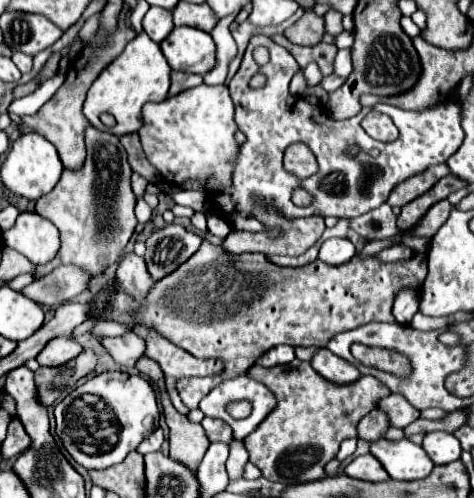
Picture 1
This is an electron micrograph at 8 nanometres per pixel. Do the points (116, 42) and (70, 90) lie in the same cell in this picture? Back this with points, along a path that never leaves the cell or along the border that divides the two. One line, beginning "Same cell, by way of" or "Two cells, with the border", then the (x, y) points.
Same cell, by way of (94, 65)

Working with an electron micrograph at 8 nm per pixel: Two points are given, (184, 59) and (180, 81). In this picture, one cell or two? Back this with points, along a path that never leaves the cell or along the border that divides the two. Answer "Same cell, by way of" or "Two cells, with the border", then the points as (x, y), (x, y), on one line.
Two cells, with the border (171, 71), (182, 71), (185, 73), (202, 75), (204, 77)

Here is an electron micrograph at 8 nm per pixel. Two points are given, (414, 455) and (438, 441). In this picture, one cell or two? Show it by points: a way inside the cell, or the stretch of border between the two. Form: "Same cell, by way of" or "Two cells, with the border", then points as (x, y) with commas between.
Two cells, with the border (422, 445), (422, 448), (424, 448), (426, 454), (428, 454), (430, 460), (432, 460), (432, 462), (435, 465)

